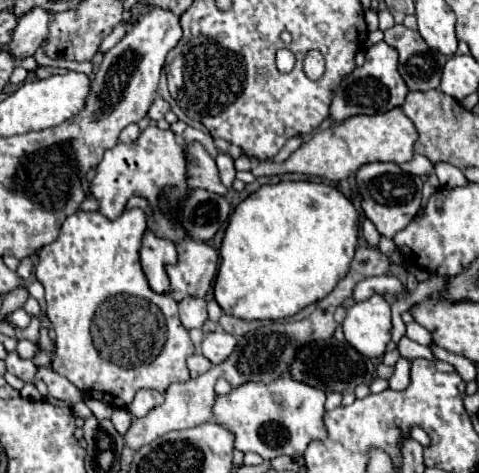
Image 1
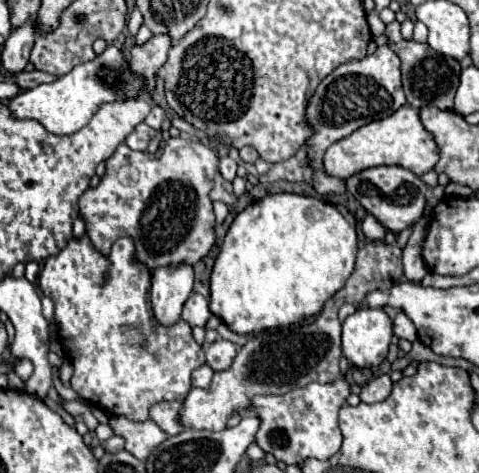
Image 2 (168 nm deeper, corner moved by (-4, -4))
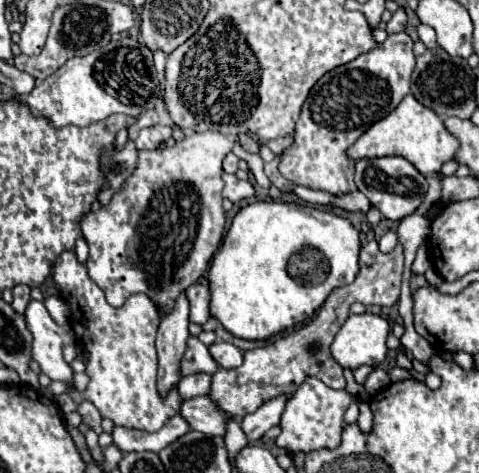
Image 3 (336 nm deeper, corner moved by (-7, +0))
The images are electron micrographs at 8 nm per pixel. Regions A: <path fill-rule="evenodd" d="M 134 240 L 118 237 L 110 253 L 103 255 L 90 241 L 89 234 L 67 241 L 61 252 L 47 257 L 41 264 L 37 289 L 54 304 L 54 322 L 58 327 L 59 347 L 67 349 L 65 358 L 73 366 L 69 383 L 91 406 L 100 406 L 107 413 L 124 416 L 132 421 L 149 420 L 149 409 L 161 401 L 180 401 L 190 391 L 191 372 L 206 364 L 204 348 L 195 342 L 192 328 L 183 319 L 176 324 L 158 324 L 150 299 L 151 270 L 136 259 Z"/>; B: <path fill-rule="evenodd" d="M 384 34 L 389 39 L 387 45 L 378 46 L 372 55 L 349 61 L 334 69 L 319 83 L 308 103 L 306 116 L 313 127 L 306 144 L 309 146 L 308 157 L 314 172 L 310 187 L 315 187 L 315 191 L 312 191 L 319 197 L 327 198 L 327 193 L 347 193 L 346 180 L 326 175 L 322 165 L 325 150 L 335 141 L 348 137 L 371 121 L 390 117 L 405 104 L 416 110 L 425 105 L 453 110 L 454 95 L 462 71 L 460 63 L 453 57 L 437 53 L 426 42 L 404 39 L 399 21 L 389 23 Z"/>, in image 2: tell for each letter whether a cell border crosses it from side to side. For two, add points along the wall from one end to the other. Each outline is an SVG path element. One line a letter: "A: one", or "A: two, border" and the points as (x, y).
A: one
B: two, border (387, 44), (400, 61), (401, 86), (405, 100), (408, 103)

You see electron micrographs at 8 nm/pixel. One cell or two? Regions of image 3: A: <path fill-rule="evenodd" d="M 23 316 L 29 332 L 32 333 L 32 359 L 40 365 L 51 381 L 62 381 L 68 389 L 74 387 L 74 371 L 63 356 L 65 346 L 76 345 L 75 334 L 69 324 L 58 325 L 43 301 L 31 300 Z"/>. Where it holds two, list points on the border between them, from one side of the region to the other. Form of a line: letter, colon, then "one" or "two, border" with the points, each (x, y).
A: one

